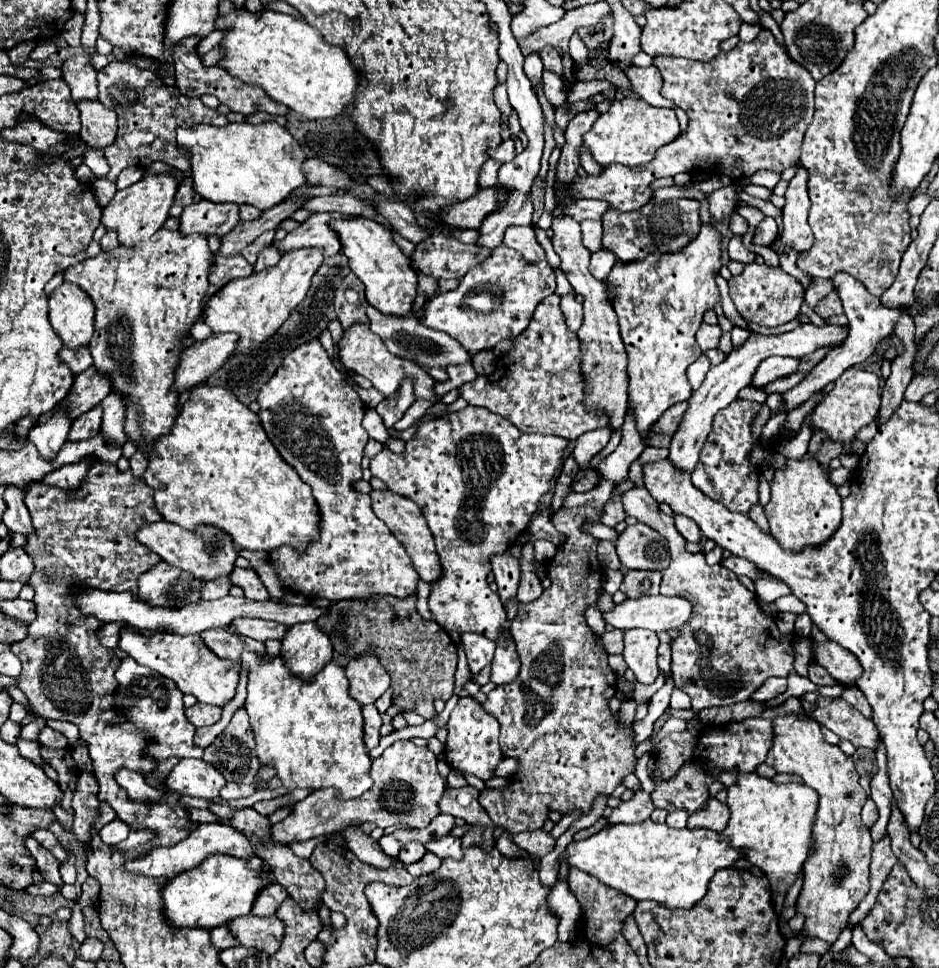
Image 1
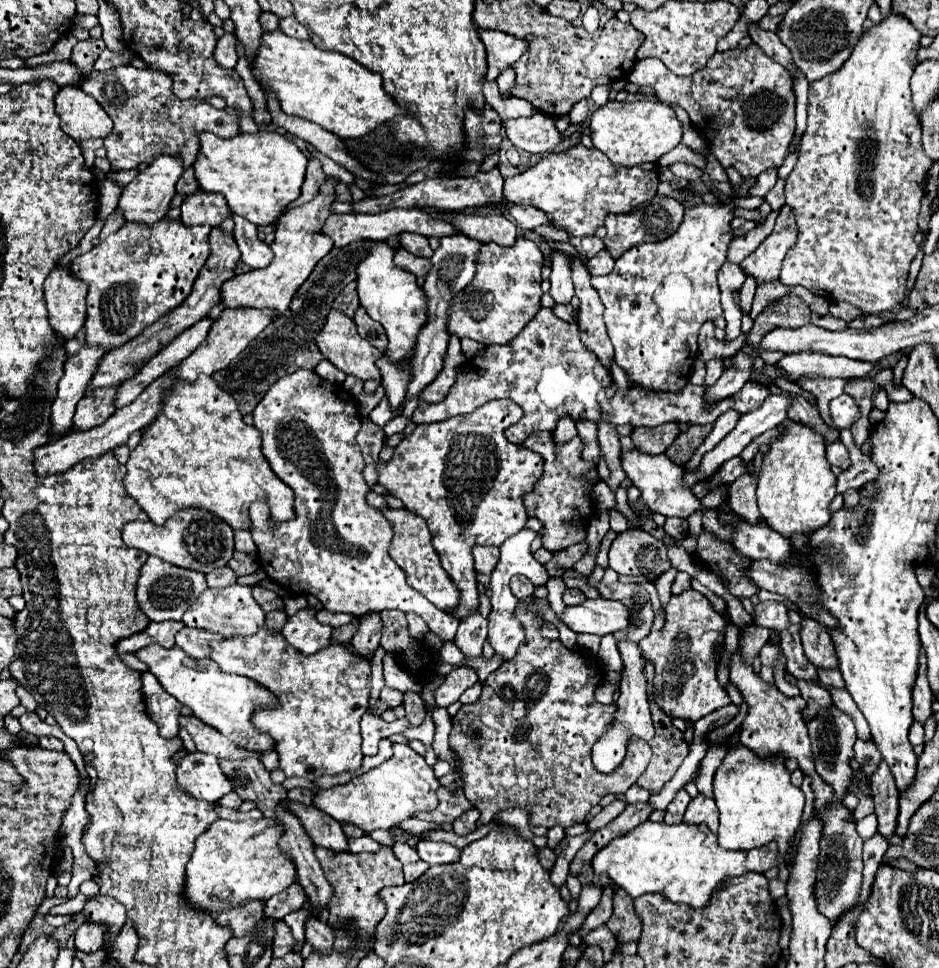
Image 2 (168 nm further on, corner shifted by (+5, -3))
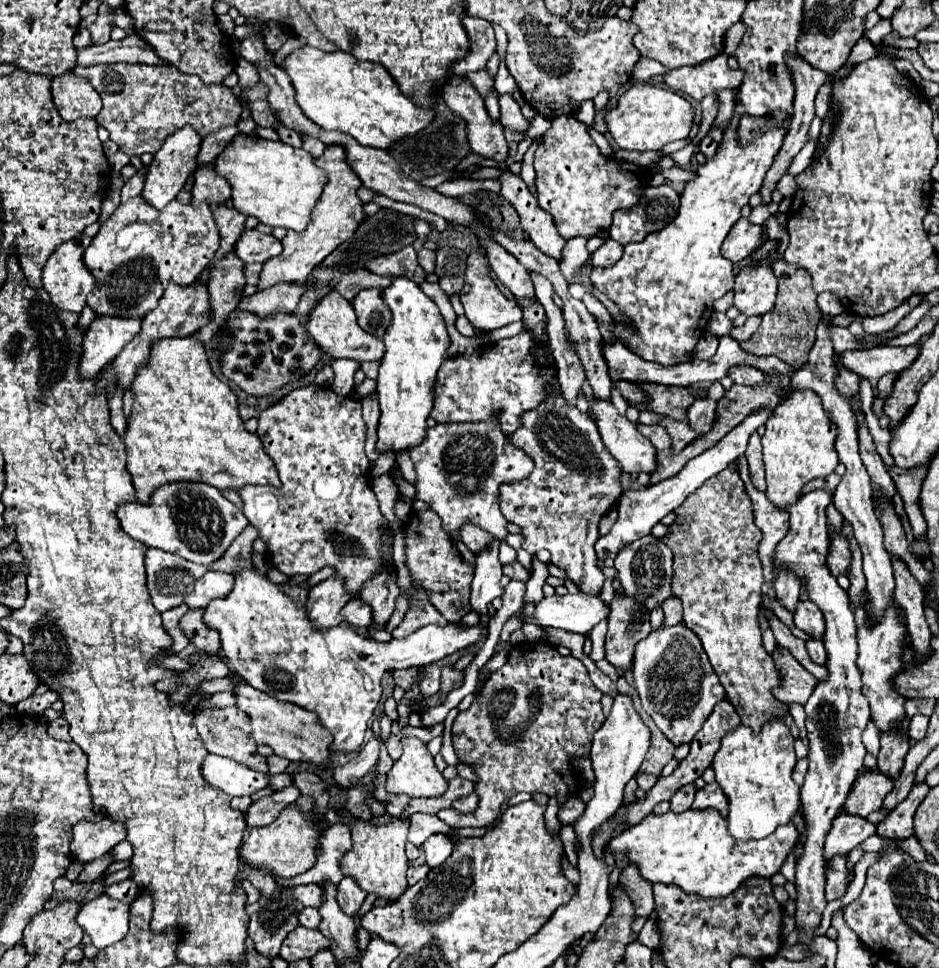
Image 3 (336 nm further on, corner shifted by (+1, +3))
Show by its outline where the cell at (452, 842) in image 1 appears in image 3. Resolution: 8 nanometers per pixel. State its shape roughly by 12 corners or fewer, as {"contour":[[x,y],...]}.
{"contour":[[433,834],[423,844],[425,864],[441,866],[455,842],[445,834]]}

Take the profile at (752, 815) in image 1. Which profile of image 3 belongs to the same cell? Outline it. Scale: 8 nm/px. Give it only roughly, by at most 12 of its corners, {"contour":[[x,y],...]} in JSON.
{"contour":[[781,718],[721,738],[711,768],[733,838],[799,812],[795,738]]}

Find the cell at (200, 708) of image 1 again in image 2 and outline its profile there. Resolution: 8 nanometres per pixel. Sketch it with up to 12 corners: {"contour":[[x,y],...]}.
{"contour":[[193,714],[179,724],[191,734],[199,752],[229,760],[247,756],[227,736]]}

